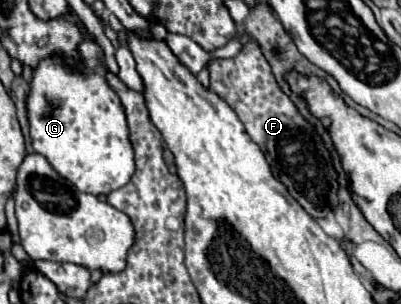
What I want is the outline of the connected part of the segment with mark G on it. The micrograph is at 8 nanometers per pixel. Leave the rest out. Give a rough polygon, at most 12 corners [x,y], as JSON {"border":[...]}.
{"border":[[103,50],[53,52],[25,100],[35,152],[79,192],[131,180]]}

